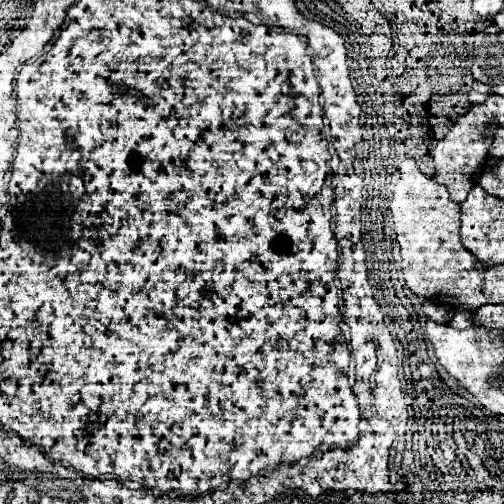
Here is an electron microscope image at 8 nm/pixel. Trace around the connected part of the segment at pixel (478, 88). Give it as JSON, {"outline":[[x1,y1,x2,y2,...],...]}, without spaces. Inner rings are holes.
{"outline":[[475,85,471,91,469,91,469,101,471,101,471,105,477,105,477,103,483,103,491,93,489,93,489,89,491,89,491,85]]}

